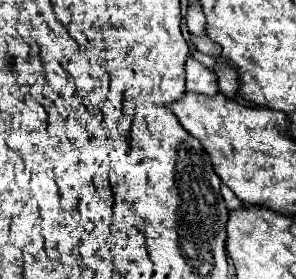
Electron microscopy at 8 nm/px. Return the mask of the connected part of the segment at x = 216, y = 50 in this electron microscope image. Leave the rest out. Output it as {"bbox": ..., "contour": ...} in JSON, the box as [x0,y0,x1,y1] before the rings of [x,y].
{"bbox":[191,36,221,56],"contour":[[[207,36],[205,38],[191,38],[195,42],[195,48],[203,54],[209,54],[209,56],[219,56],[221,54],[221,48],[219,44],[215,44],[213,40],[209,40]]]}

